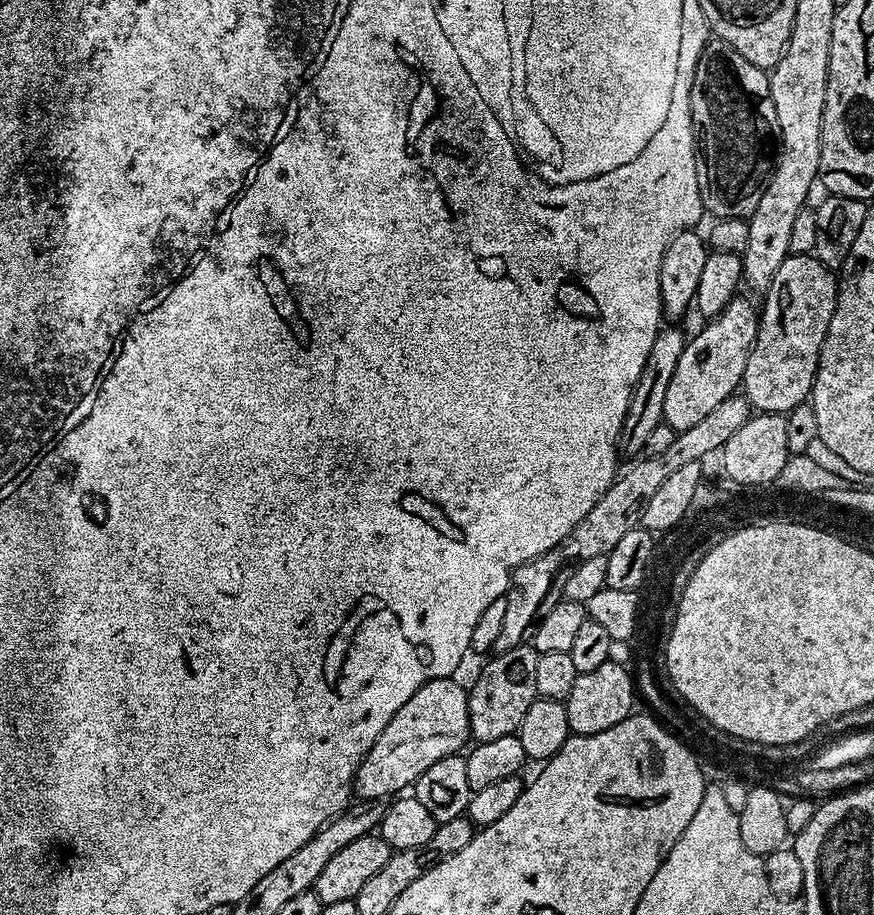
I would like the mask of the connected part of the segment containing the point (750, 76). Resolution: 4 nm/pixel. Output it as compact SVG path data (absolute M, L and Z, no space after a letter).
M719 38L704 45L696 63L694 82L690 90L690 114L700 163L696 170L698 194L702 198L705 213L716 220L747 220L752 216L774 167L774 137L778 129L769 79L769 73L765 69L754 66L754 62L746 62L746 58L738 54L738 50L734 50Z

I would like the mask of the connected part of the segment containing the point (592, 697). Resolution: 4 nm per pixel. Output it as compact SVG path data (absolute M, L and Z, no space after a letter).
M609 658L602 662L602 666L577 675L567 699L563 701L568 731L574 736L602 734L602 730L610 730L610 726L618 726L618 722L633 715L632 703L635 700L638 700L638 692L634 687L633 673Z

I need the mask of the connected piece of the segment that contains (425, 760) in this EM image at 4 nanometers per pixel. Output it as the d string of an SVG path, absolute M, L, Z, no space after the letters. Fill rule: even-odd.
M444 677L424 683L402 706L402 709L394 714L390 722L386 722L386 730L382 730L382 734L378 734L374 746L370 746L366 758L362 758L352 779L352 794L357 801L387 801L389 798L403 793L415 785L417 779L432 766L434 761L457 755L462 750L460 748L466 742L469 743L471 732L469 730L468 693L467 689L464 686L461 687L455 680L453 677Z

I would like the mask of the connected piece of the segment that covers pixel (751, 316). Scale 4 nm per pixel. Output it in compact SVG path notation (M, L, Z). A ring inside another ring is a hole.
M748 300L730 301L722 314L707 321L703 325L705 328L685 343L682 358L678 358L678 367L674 369L674 378L666 389L666 402L662 402L663 423L676 433L690 430L690 426L706 418L706 414L711 414L725 398L737 395L758 327L757 305Z

